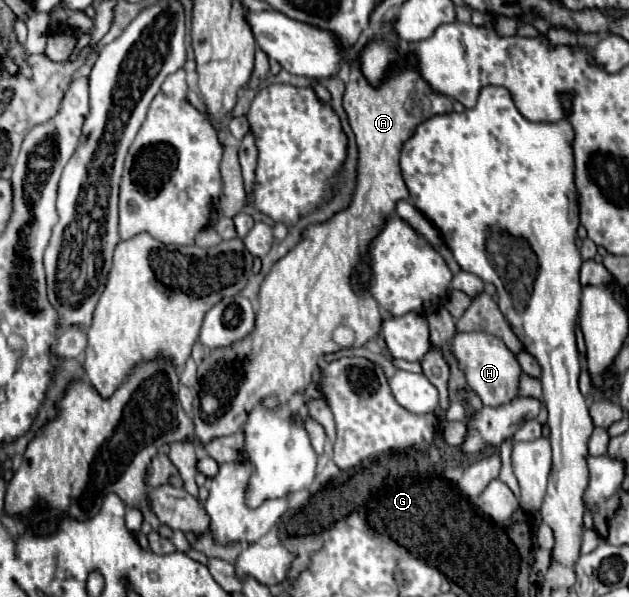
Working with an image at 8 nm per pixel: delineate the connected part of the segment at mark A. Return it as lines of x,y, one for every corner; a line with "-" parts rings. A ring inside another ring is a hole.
352,63
350,67
350,81
346,85
344,93
344,111
348,115
348,123
356,135
358,145
358,173
356,173
356,187
352,201
346,209
334,213
328,221
312,223
304,229
302,239
292,247
282,259
278,259
272,267
272,271
266,275
266,279
260,285
260,307
256,313
256,327
250,335
246,335
240,341
234,341
230,347
218,347
212,349
202,363
198,365
198,381
200,381
200,413
196,415
196,437
200,443
206,443
214,437
224,437
236,433
250,409
256,403
264,403
268,407
284,405
290,401
294,393
304,391
310,385
310,375
318,367
320,359
328,353
336,353
336,343
332,341
332,331
338,325
348,325
356,331
356,345
362,347
368,341
376,341
380,335
380,307
366,295
354,295
352,279
354,263
362,259
362,251
366,251
366,243
380,231
382,219
388,217
398,199
408,199
410,193
402,181
402,175
398,171
398,159
402,153
404,143
414,135
416,127
426,119
434,115
446,115
452,113
452,101
444,95
432,93
428,83
418,75
416,69
406,67
402,71
392,71
390,77
380,87
370,87
366,83
364,75
360,73
358,63
-
204,399
214,399
214,411
204,413

